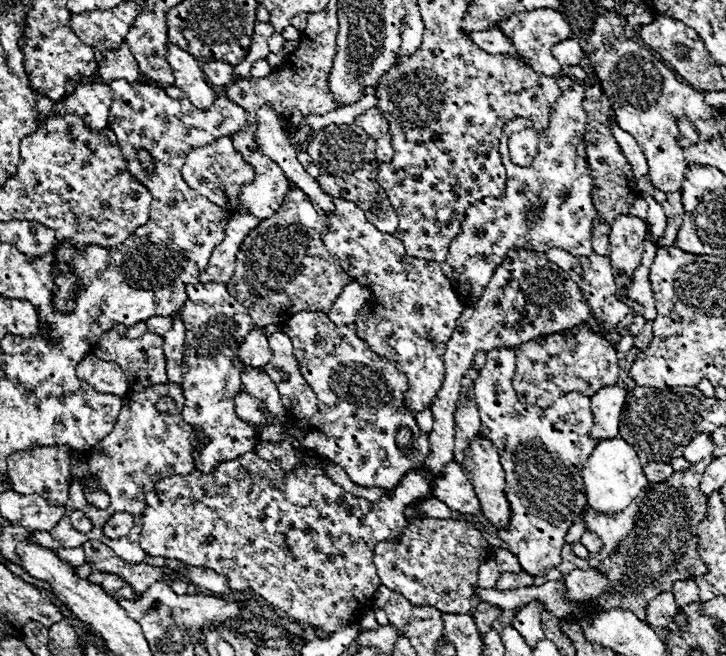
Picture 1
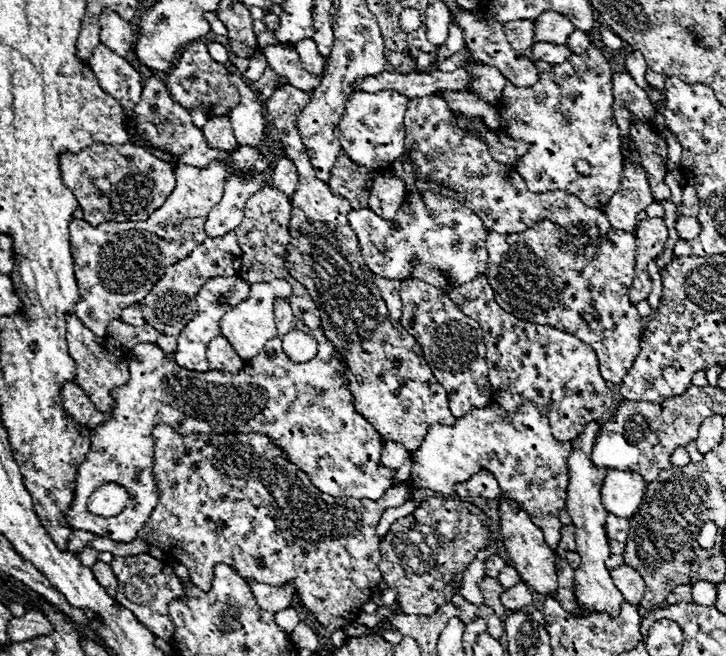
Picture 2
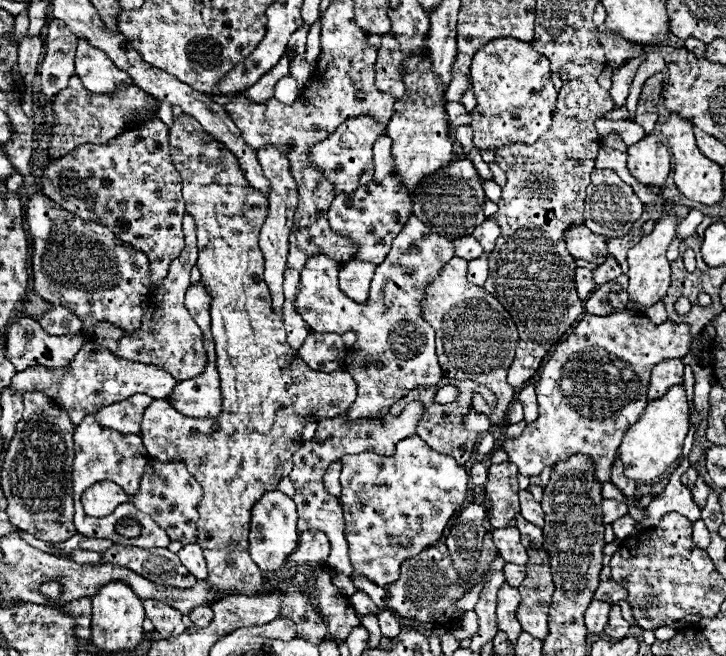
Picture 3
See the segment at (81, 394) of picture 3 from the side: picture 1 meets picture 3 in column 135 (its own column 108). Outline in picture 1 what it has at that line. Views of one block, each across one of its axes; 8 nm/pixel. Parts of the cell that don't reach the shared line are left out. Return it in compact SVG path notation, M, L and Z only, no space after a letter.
M92 352L86 354L86 358L76 366L76 376L92 384L92 388L96 388L96 392L102 394L114 394L122 398L128 392L128 378L122 372L122 368L116 362L100 360Z

